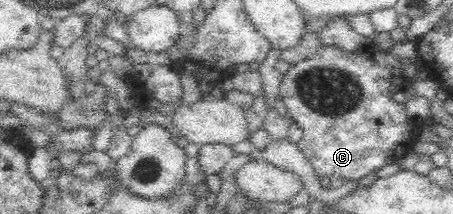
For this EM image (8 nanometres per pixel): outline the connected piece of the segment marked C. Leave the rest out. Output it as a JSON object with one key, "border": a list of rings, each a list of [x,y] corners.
{"border":[[[408,38],[394,43],[388,51],[372,47],[372,55],[344,51],[335,45],[322,46],[312,57],[284,73],[279,84],[279,98],[286,106],[287,115],[303,131],[297,146],[312,164],[318,178],[357,180],[385,165],[397,163],[411,150],[417,141],[421,122],[408,115],[404,103],[392,99],[396,91],[401,91],[396,81],[404,75],[402,61],[419,62],[417,43],[408,41]]]}

